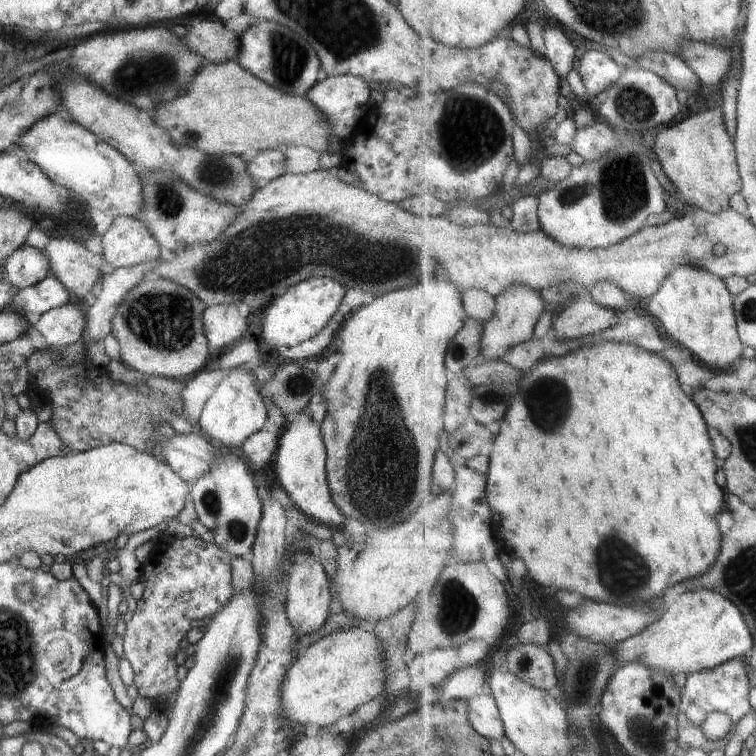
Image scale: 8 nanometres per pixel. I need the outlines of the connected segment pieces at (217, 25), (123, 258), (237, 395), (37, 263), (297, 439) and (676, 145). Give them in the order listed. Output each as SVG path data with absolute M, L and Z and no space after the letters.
M199 20L193 26L187 26L188 34L181 39L182 45L186 46L191 52L202 58L204 63L221 63L231 59L236 59L239 52L239 36L226 30L222 22Z
M118 216L101 238L102 257L114 269L158 260L161 248L136 217Z
M242 366L228 368L202 410L199 419L201 433L213 444L240 452L241 445L252 434L259 432L267 421L265 403L251 371Z
M27 245L12 252L5 259L3 267L6 276L8 276L6 282L8 282L8 284L10 284L14 289L24 289L35 286L50 276L49 261L42 255L40 250Z
M300 412L296 422L287 423L278 437L278 448L273 459L272 471L294 506L310 522L328 525L332 530L344 524L344 516L333 504L326 477L327 453L321 436L321 424L306 412Z
M723 106L708 109L663 130L654 144L653 154L666 168L666 174L676 182L684 198L696 207L718 213L731 207L738 193L743 193L744 183L740 173L737 142L729 132Z

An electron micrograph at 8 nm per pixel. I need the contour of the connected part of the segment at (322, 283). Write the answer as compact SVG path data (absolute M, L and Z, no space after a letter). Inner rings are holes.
M306 277L304 281L291 285L284 295L275 300L264 310L259 310L254 317L254 328L258 330L258 338L264 350L276 351L280 346L292 347L318 334L338 312L343 297L347 292L342 286L329 277Z

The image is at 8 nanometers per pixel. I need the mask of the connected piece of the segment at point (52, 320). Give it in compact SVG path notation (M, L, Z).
M84 305L55 307L30 324L50 349L64 349L82 339L85 328Z

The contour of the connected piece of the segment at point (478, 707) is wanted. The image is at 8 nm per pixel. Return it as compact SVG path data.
M492 694L474 698L469 703L468 714L473 728L484 737L497 741L508 737L500 708Z

